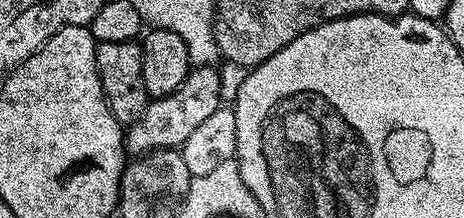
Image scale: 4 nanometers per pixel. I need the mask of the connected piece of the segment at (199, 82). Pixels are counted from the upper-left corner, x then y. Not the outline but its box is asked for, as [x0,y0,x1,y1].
[126,66,221,156]

